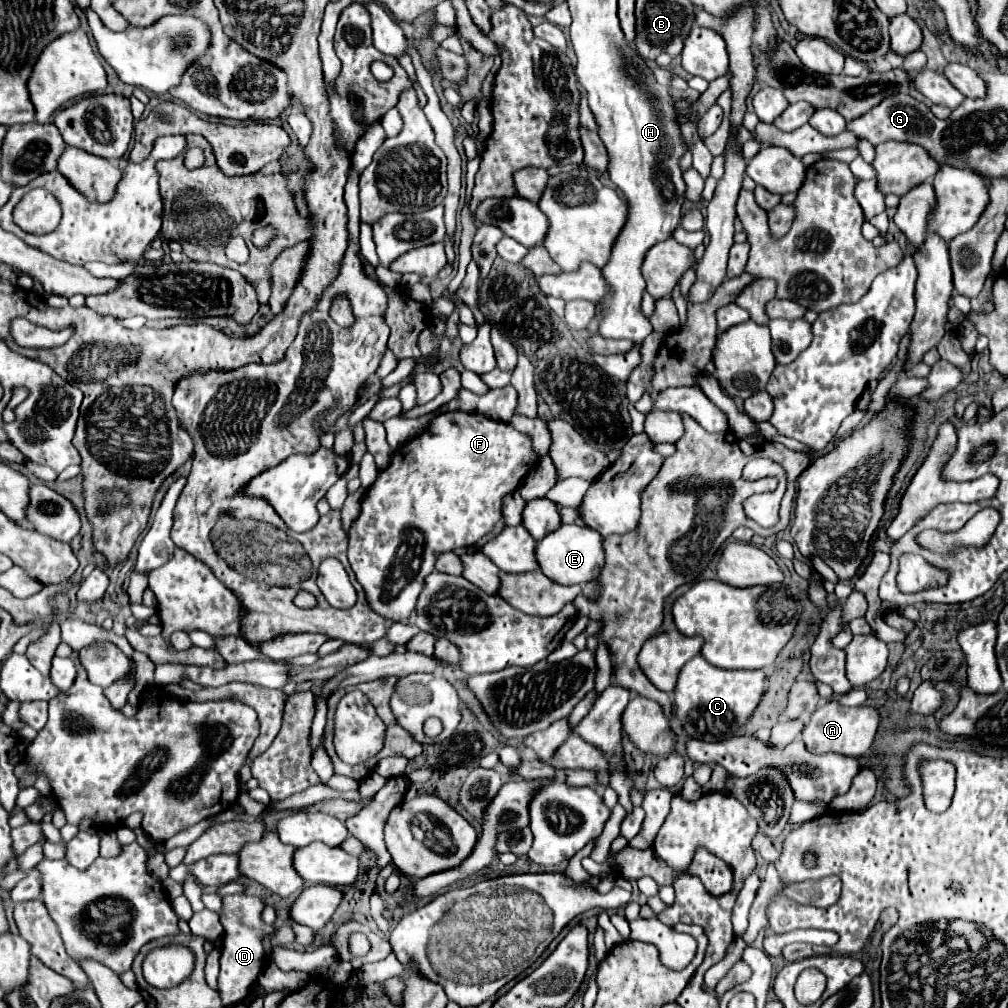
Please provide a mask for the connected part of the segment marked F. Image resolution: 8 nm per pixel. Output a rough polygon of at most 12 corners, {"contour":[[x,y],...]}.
{"contour":[[439,414],[361,498],[347,558],[411,624],[537,460],[527,434]]}

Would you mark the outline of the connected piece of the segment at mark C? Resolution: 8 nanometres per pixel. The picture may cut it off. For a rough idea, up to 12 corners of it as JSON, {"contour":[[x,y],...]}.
{"contour":[[695,656],[679,672],[675,716],[689,738],[737,732],[763,696],[763,670]]}

